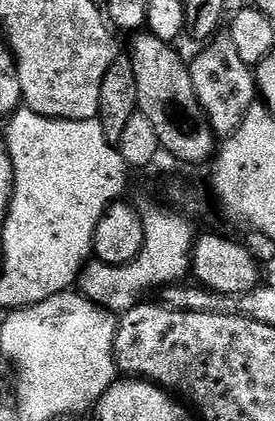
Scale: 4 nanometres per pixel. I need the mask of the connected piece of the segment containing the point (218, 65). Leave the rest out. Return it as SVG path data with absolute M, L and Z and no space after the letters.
M227 34L214 36L202 48L205 49L194 60L188 61L191 86L195 86L199 106L204 110L214 136L228 138L235 134L235 130L239 130L243 118L247 118L247 110L258 103L255 72L250 64L239 59L239 53L235 51L235 45Z

